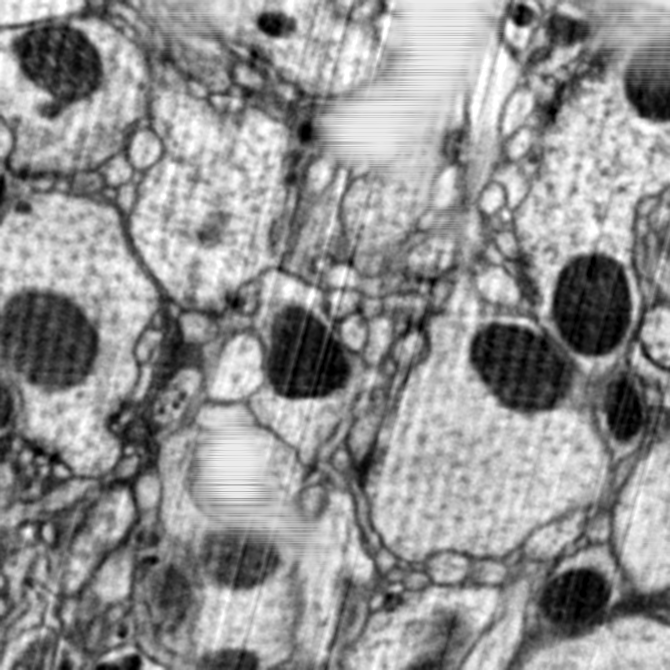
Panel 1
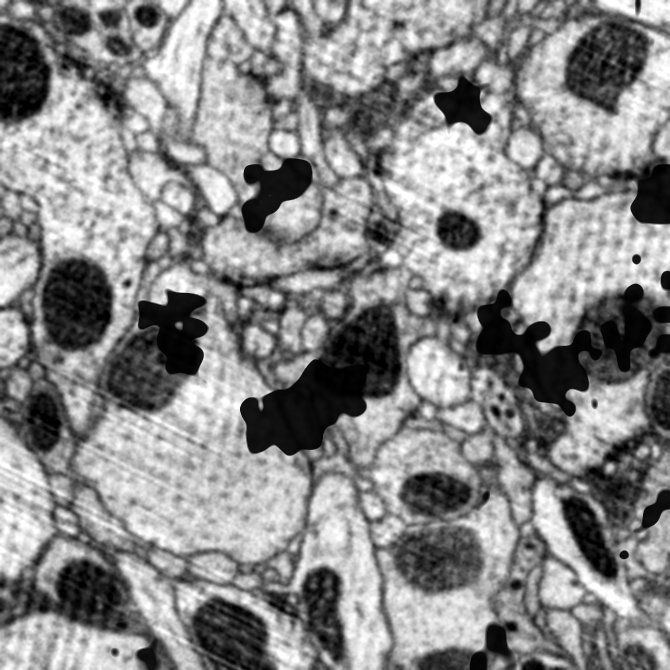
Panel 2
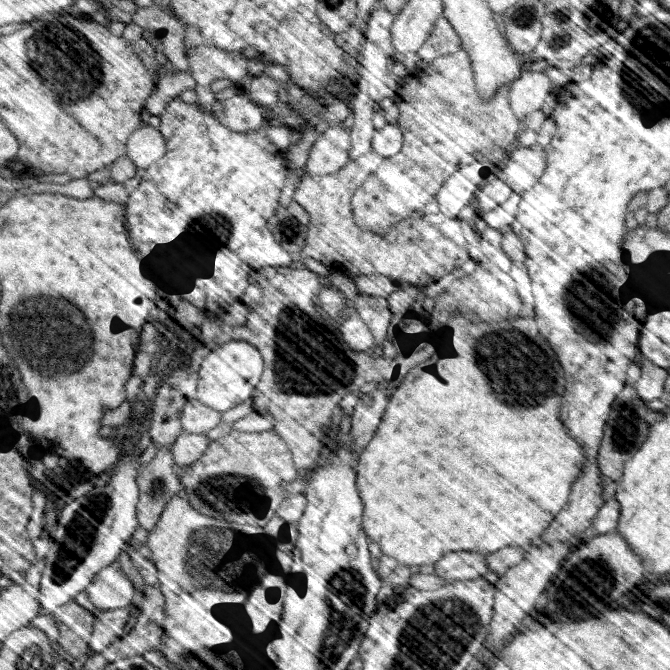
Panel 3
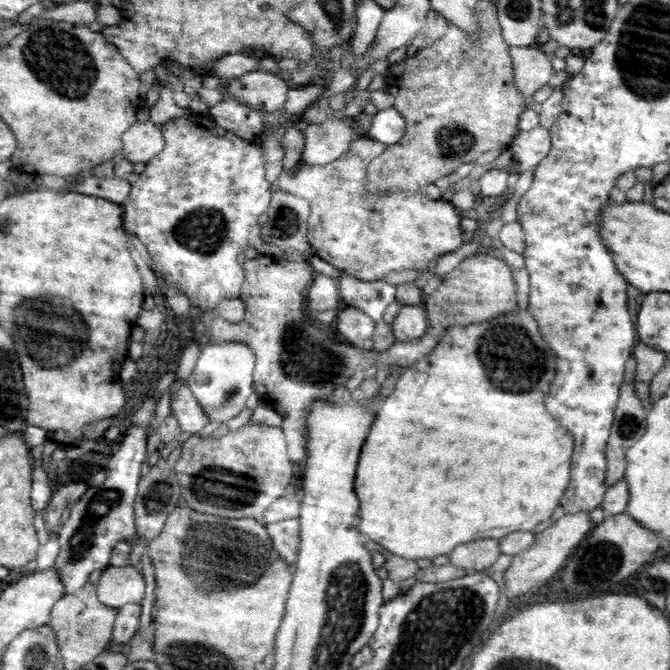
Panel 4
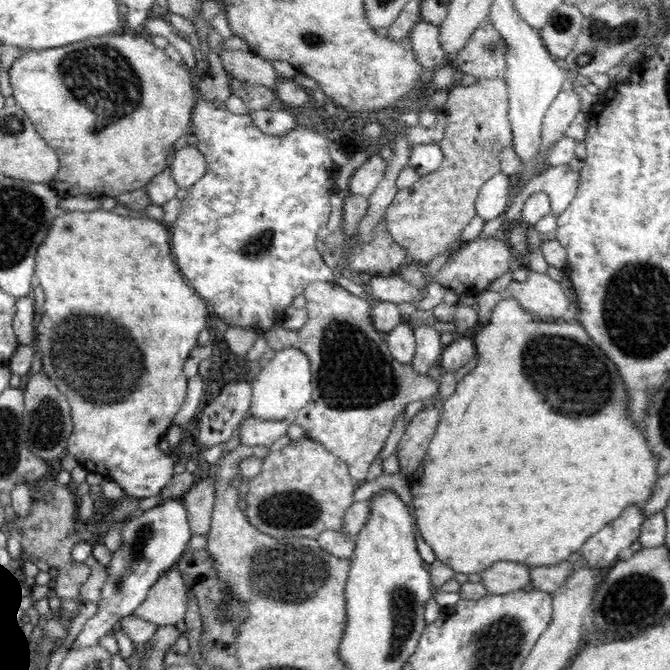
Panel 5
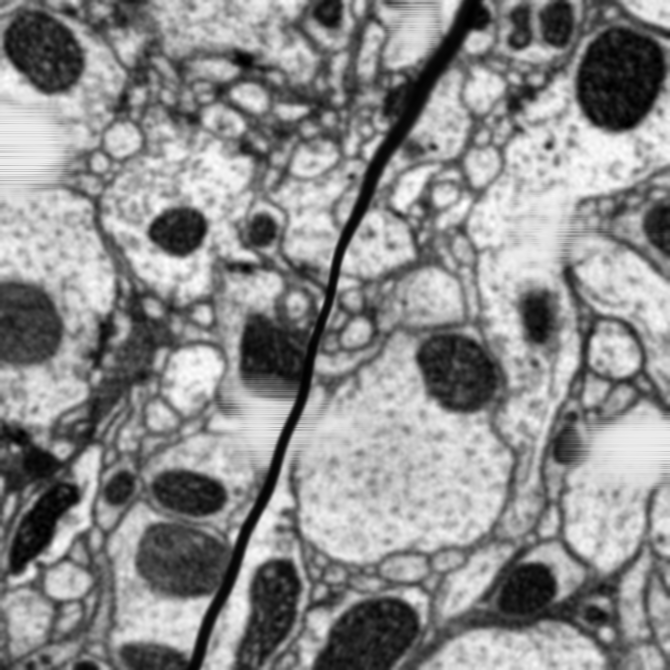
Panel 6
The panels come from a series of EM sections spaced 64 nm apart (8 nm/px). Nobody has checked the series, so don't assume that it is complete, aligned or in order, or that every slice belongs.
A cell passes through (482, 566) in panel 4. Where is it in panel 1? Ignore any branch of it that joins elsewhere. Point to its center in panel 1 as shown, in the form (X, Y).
(448, 567)

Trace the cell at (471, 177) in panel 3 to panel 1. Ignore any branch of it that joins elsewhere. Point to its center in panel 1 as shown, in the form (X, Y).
(445, 191)

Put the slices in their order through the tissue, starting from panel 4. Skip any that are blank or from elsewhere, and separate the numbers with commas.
4, 6, 3, 2, 5, 1

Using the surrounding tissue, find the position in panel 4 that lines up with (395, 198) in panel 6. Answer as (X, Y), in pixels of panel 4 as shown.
(443, 191)

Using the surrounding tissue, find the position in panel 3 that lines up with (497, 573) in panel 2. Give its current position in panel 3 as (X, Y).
(172, 573)

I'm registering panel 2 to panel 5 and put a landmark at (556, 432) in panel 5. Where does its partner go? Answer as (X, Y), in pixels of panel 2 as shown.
(163, 424)

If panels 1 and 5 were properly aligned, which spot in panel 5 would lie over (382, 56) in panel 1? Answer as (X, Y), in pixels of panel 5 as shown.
(422, 67)

